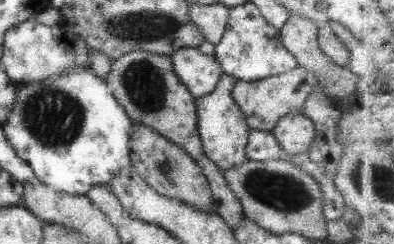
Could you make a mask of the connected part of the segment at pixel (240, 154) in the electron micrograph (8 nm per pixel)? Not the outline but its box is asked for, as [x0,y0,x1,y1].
[196,73,250,171]

